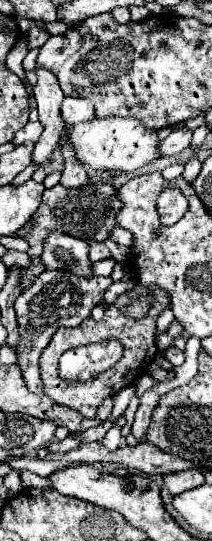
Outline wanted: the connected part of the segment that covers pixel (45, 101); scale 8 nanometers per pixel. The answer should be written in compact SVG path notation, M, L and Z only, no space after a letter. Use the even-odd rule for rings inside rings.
M36 68L36 76L38 76L38 82L34 86L34 98L36 98L36 108L38 108L44 132L34 146L32 164L36 168L42 168L46 162L50 162L50 156L60 144L60 136L66 126L60 116L60 104L64 100L64 92L60 90L58 80L50 70Z

